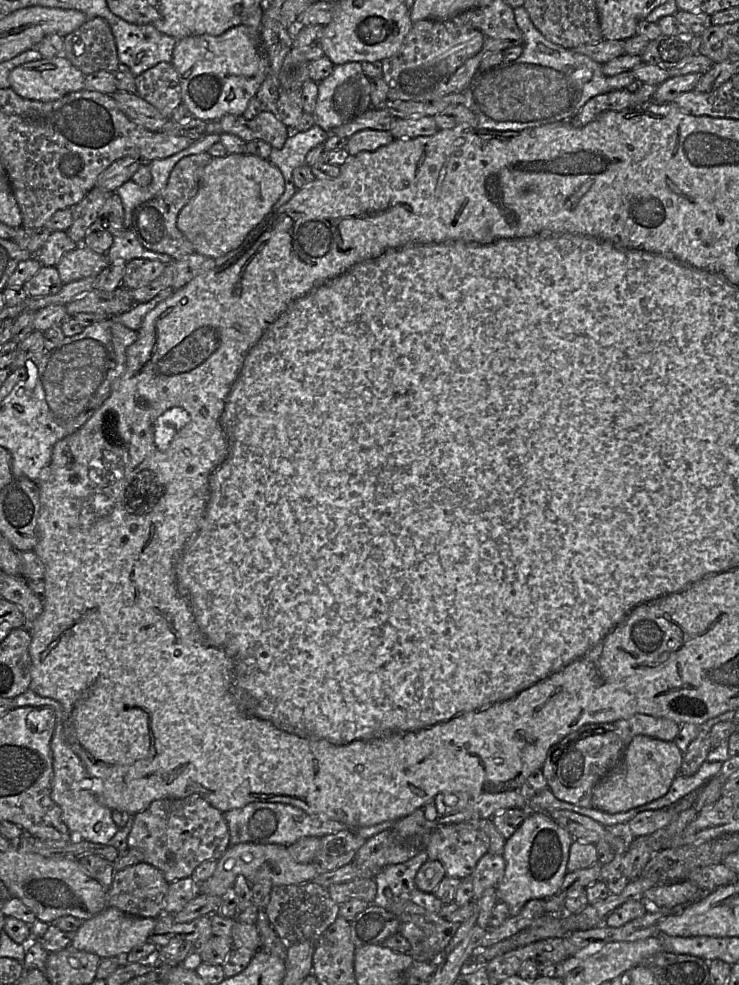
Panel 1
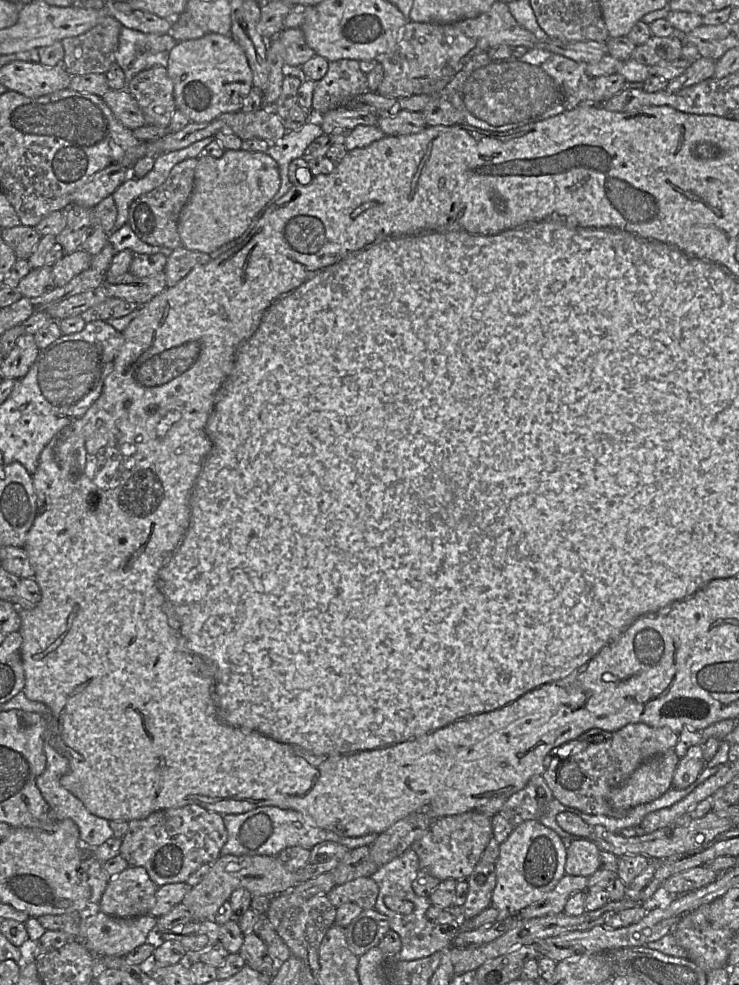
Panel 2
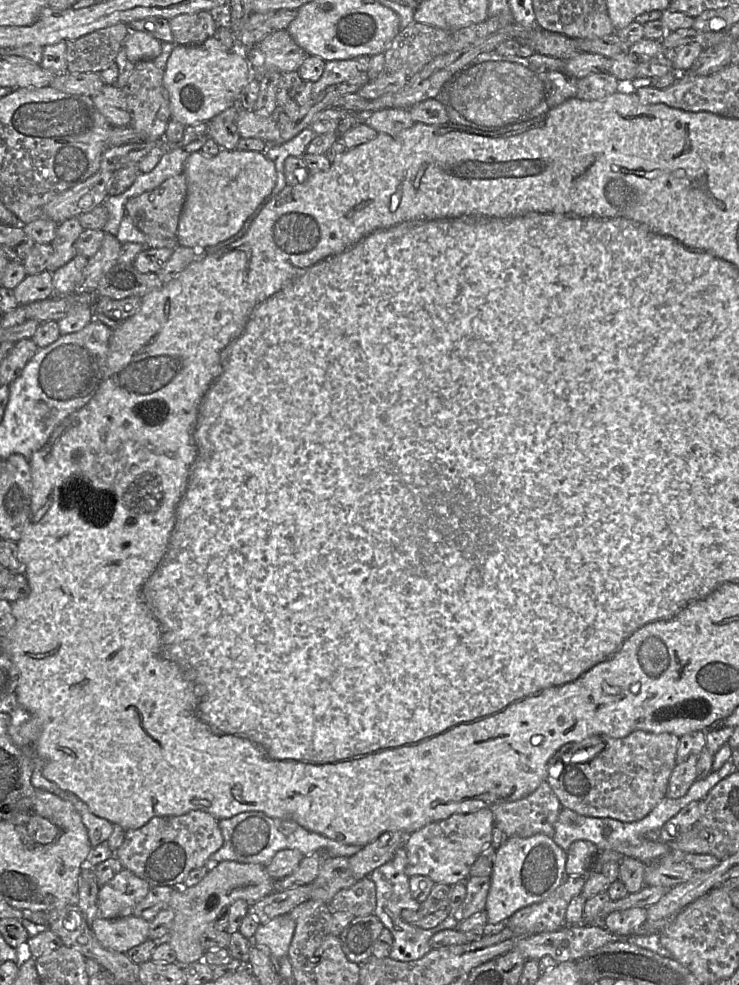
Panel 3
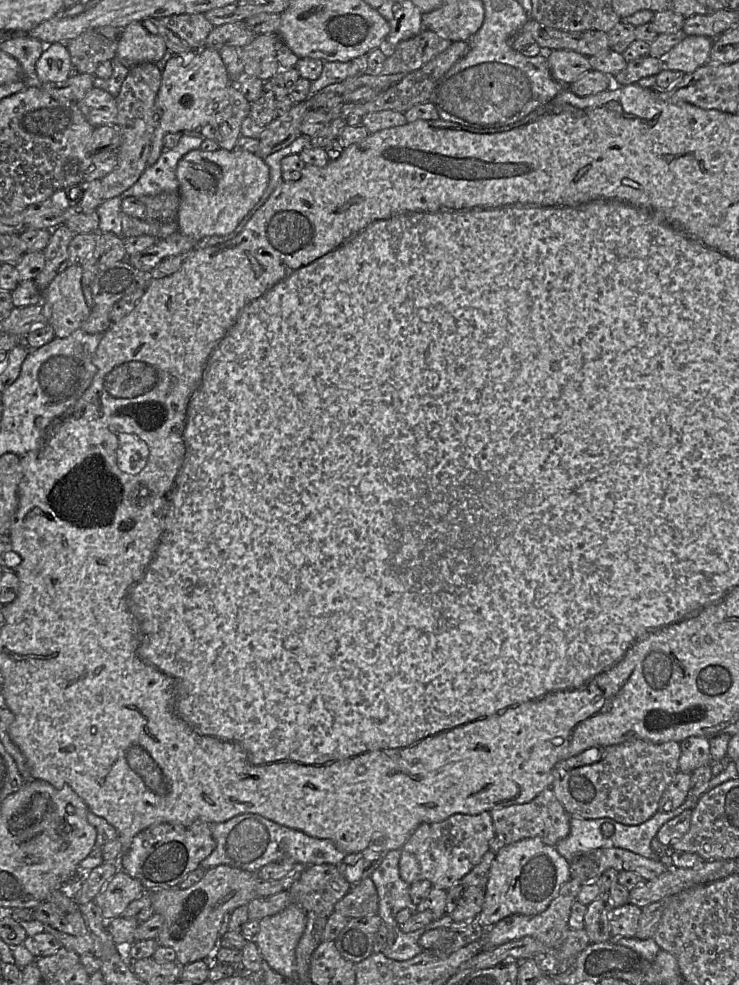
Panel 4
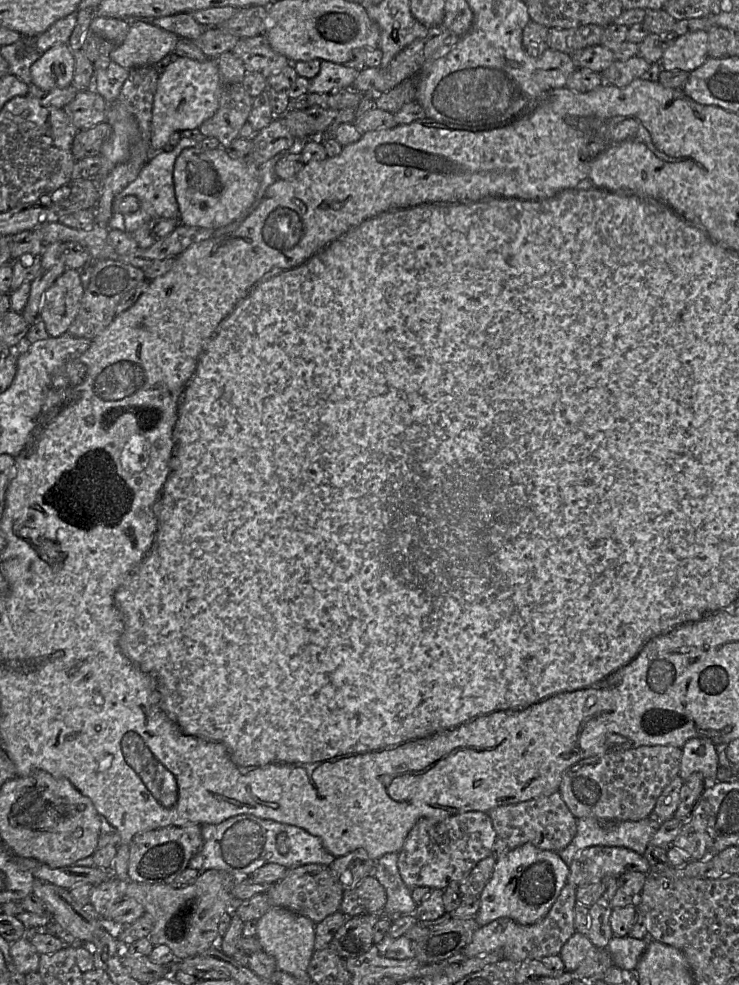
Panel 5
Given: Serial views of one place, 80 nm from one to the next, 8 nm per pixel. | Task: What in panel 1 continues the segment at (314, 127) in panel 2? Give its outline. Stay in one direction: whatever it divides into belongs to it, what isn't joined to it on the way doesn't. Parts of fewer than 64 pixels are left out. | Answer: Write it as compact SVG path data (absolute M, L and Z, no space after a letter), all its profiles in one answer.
M317 124L304 132L292 132L281 149L272 148L268 158L282 173L285 190L275 204L275 210L287 203L296 193L293 183L293 170L305 163L307 153L319 144L324 143L328 133Z

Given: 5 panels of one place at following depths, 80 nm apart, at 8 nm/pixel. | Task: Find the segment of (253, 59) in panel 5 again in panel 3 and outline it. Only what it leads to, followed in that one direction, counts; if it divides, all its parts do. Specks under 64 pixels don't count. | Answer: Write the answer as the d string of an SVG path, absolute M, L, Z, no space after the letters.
M286 30L273 31L253 47L257 47L264 55L260 76L265 71L279 73L297 71L309 56Z

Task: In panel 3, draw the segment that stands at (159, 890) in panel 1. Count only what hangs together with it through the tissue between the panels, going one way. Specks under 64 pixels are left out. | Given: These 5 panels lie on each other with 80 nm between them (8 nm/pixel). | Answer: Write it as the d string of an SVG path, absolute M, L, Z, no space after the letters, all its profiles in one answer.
M123 868L100 887L99 917L115 919L133 915L135 907L145 898L150 889L147 881Z

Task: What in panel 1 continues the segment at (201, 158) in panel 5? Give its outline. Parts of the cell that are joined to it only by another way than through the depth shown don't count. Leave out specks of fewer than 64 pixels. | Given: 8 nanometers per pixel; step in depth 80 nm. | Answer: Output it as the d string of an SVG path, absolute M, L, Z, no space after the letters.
M246 153L212 157L203 170L197 194L179 212L177 227L192 243L196 253L213 259L220 258L243 243L253 243L253 238L266 227L266 221L268 223L284 190L285 182L281 171L268 159Z

